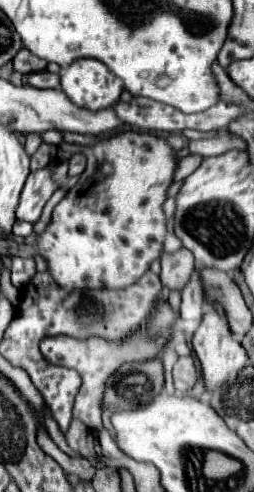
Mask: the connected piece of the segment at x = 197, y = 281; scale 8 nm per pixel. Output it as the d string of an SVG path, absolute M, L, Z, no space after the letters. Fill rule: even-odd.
M193 269L191 279L181 289L181 319L185 321L201 321L203 317L203 283L199 277L199 269Z

